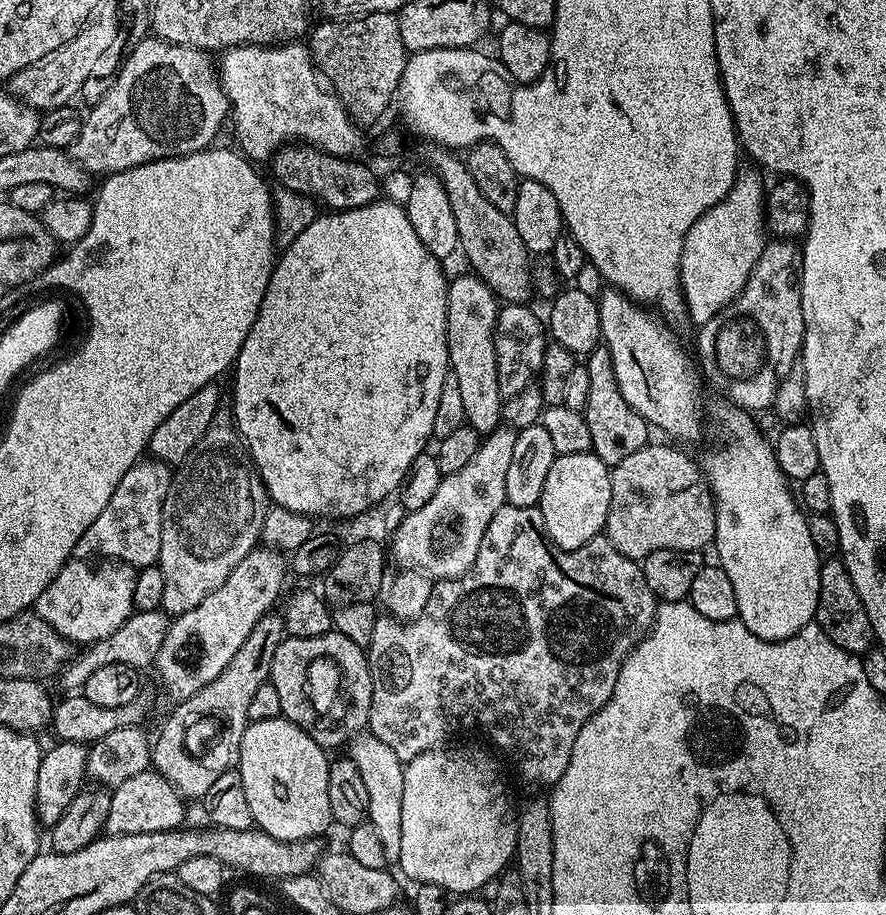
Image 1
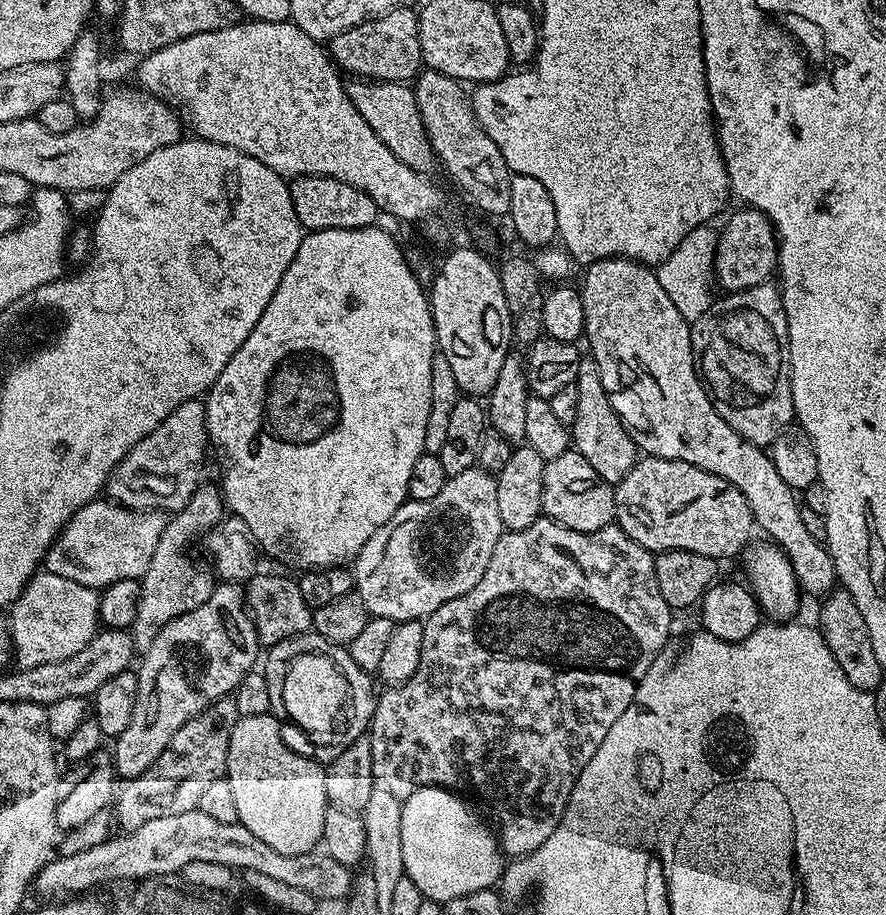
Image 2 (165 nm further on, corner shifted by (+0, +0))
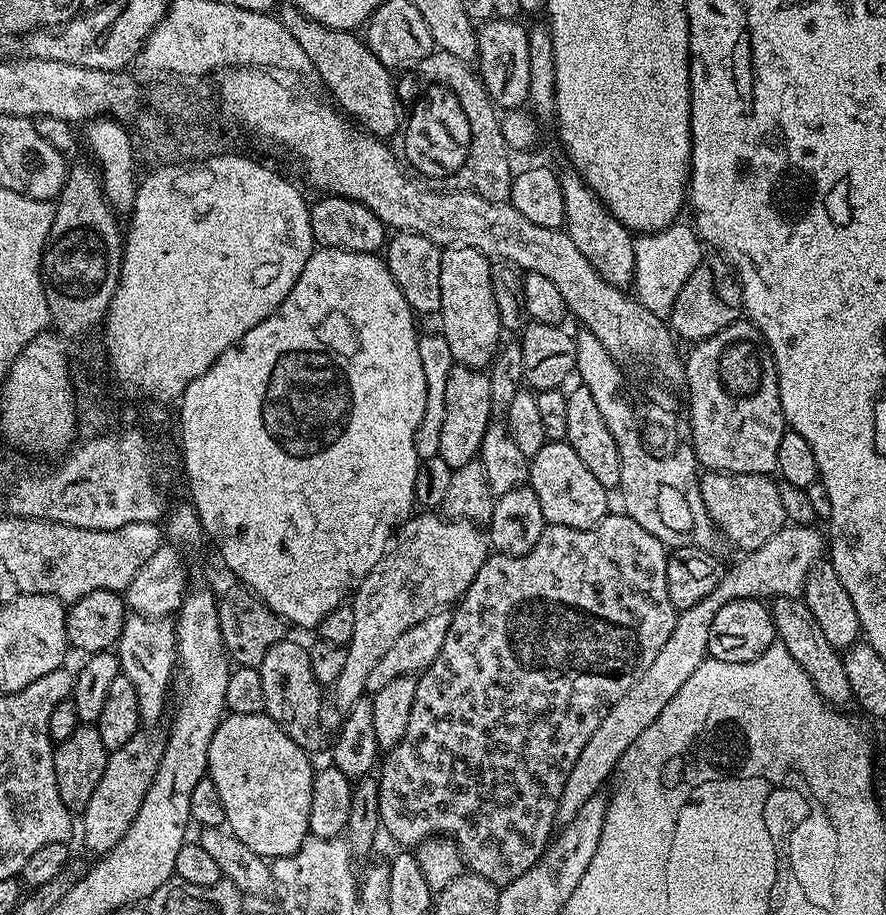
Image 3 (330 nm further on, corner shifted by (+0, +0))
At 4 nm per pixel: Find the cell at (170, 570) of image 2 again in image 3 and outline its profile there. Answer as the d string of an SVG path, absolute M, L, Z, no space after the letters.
M129 615L124 621L120 643L114 649L120 658L120 671L134 682L138 694L140 719L145 725L152 724L164 712L168 704L168 687L173 687L176 659L176 626L171 619L155 616Z

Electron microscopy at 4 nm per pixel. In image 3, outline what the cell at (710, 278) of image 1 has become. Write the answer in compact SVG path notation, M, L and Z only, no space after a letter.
M677 222L660 232L640 234L634 246L634 295L650 314L661 318L671 317L678 290L686 286L686 278L694 274L702 259L702 241L691 223Z

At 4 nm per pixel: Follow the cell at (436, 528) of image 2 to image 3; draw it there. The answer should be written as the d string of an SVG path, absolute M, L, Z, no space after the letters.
M440 514L420 515L424 516L413 515L396 529L380 564L370 570L351 597L354 634L346 646L346 666L342 666L342 674L330 688L337 713L348 712L365 695L366 678L370 678L370 670L374 670L378 658L410 626L455 605L488 561L490 545L483 527Z

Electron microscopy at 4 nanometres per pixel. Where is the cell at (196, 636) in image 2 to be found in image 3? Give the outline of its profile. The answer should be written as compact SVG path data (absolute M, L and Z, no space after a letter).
M141 730L136 736L126 742L126 746L113 749L106 764L106 770L102 774L102 779L98 782L97 790L94 790L93 797L84 807L82 813L82 824L84 828L84 840L87 846L95 855L103 856L125 836L129 829L130 822L141 809L142 799L145 798L150 784L157 774L158 766L161 764L164 753L163 743L148 740L147 731Z

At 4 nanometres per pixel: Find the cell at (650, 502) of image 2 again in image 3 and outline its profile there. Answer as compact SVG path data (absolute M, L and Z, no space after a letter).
M705 471L700 476L700 489L702 490L702 502L706 502L706 510L717 532L724 537L729 545L737 544L740 550L751 550L762 546L780 529L785 527L786 517L782 510L782 498L780 486L771 475L762 474L734 474L733 472Z

